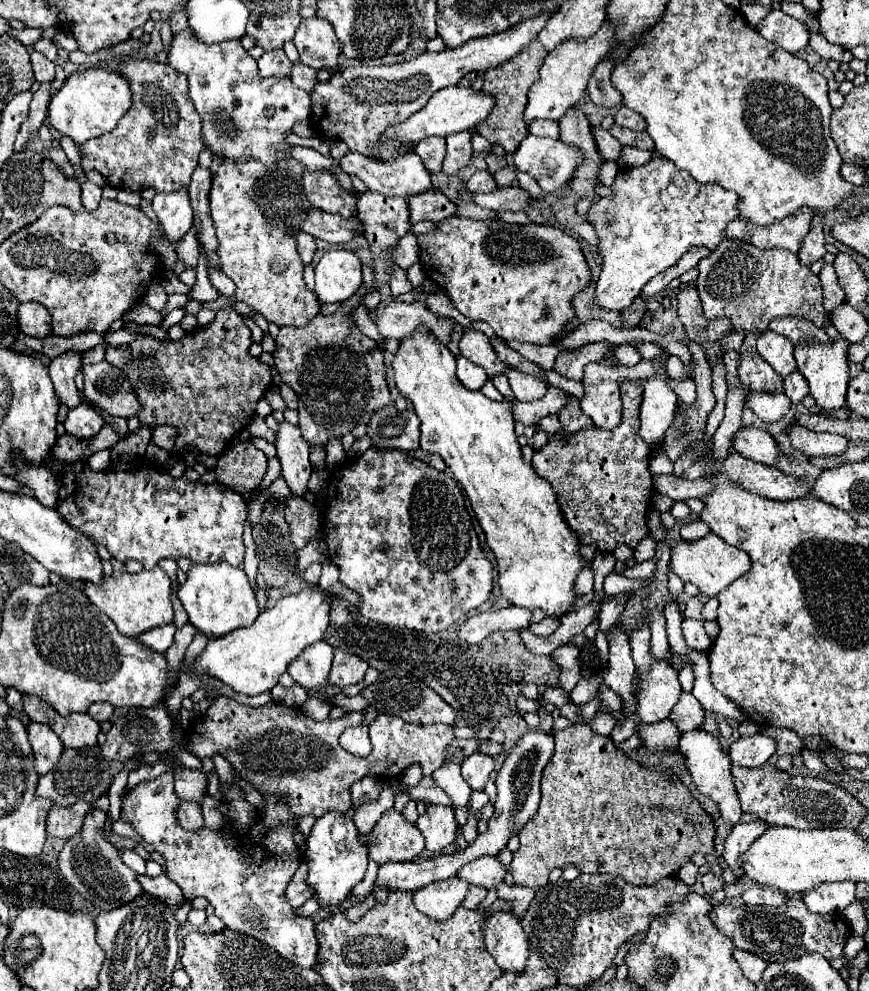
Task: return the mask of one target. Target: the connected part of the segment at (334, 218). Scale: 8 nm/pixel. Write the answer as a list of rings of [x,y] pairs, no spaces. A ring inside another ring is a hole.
[[[310,207],[306,219],[300,225],[300,231],[312,235],[314,239],[322,239],[326,243],[346,243],[354,233],[362,231],[362,223],[358,219],[342,219],[340,215],[324,213],[316,207]]]

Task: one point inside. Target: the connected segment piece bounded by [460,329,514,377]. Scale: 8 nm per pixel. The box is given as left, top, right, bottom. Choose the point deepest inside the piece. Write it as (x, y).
(475, 345)

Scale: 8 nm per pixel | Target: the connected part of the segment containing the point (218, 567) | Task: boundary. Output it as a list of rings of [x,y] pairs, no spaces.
[[[224,561],[194,563],[188,571],[186,583],[182,583],[178,589],[178,599],[188,613],[188,621],[208,637],[222,637],[234,629],[248,627],[260,613],[256,595],[248,583],[244,569],[230,567]]]

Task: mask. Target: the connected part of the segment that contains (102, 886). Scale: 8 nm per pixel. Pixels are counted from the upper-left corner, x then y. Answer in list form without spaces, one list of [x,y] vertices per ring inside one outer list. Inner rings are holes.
[[[102,809],[88,811],[84,815],[80,831],[64,843],[62,853],[58,857],[58,865],[64,879],[76,891],[80,891],[80,895],[84,895],[94,907],[110,911],[132,901],[136,895],[142,893],[142,887],[136,879],[136,873],[122,863],[116,847],[110,841],[106,841],[102,831],[104,823],[106,823],[106,813]]]

